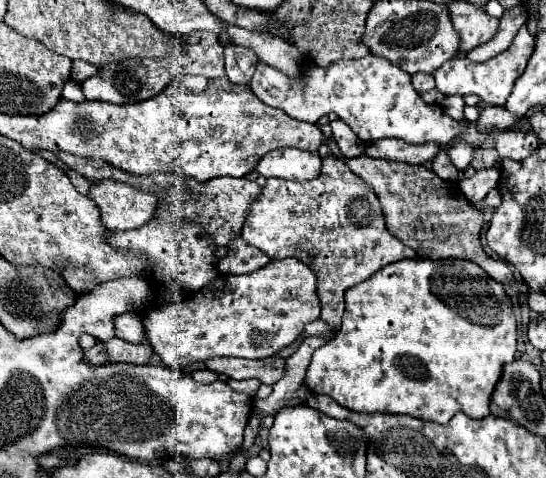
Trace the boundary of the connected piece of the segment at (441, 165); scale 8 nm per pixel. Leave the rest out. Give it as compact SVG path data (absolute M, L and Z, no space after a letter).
M440 150L436 154L436 158L432 160L432 170L442 178L442 180L452 180L456 182L458 180L458 170L454 168L454 164L450 162L448 154L444 150Z

